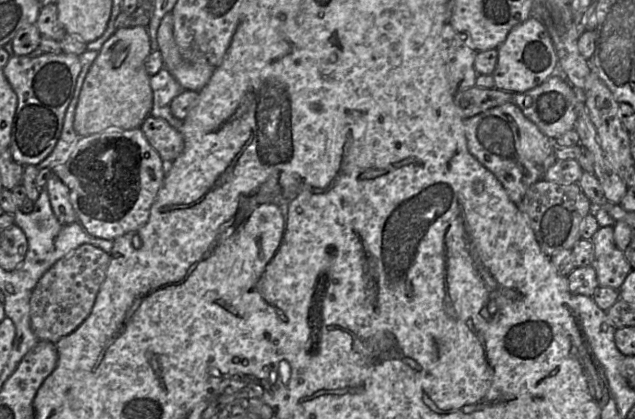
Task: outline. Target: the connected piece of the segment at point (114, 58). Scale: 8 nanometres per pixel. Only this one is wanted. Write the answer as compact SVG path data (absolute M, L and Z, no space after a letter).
M146 27L117 29L103 44L81 88L74 115L74 130L80 137L104 130L131 130L141 126L153 105L150 75L145 62L151 53Z

